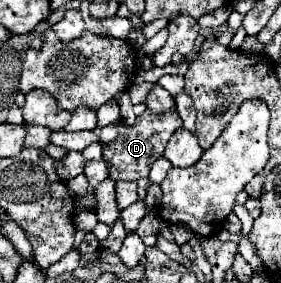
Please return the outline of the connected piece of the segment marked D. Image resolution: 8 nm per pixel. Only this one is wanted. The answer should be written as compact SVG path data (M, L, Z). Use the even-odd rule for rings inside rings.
M176 108L157 114L150 109L136 117L136 123L132 127L120 125L118 137L102 147L102 157L108 163L108 177L112 181L138 181L148 177L148 171L152 163L162 157L166 143L178 129L182 128L183 123Z

